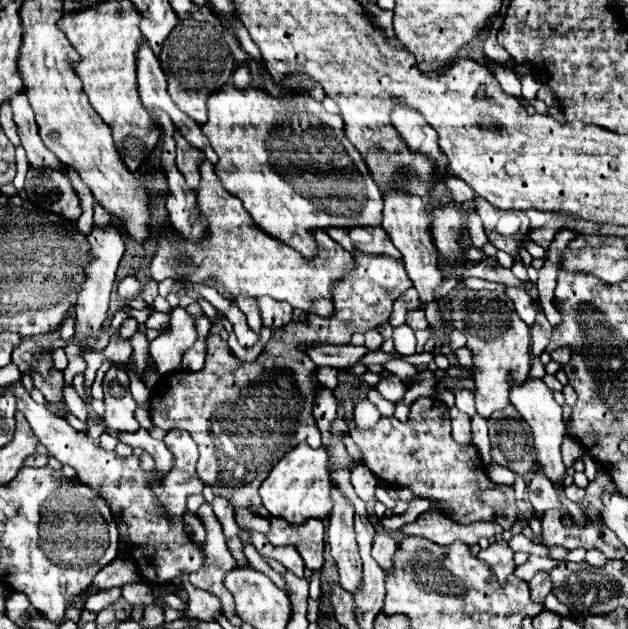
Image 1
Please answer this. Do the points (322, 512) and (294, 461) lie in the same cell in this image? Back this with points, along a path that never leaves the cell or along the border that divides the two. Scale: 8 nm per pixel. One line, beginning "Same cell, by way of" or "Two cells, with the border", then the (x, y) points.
Same cell, by way of (296, 507), (302, 482)

